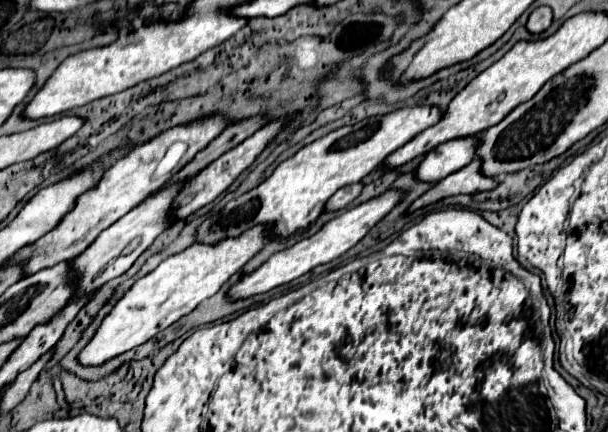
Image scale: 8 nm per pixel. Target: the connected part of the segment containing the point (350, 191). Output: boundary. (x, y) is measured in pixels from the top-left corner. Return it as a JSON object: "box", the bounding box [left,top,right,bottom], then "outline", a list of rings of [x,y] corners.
{"box":[325,182,363,210],"outline":[[[357,182],[357,184],[349,184],[345,188],[339,188],[339,192],[335,192],[335,196],[331,196],[331,200],[327,200],[327,208],[325,210],[341,210],[345,208],[349,202],[353,202],[361,190],[363,190],[363,182]]]}

